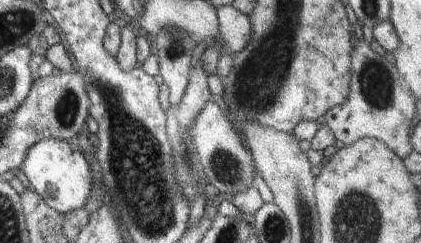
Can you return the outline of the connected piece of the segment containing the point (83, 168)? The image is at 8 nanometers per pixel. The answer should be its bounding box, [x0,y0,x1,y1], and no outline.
[20,139,92,215]

